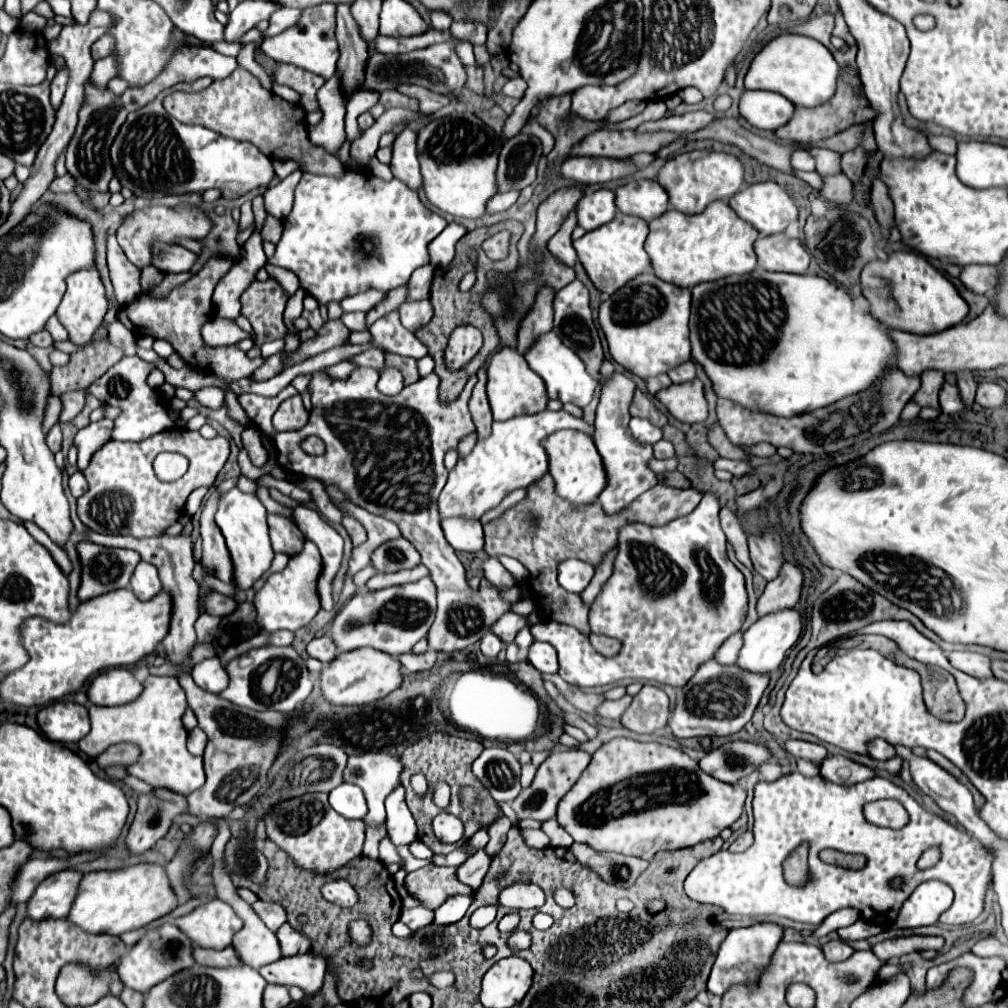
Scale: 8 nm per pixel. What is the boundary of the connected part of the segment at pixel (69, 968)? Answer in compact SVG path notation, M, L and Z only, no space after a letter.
M66 965L62 967L58 981L56 981L56 995L66 1007L88 1007L104 997L110 989L114 967L106 969L100 975L86 971L80 965Z

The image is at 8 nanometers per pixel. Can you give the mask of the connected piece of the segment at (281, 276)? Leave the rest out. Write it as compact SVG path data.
M266 265L264 267L266 271L268 271L268 275L272 277L272 279L276 279L278 283L280 283L280 287L284 287L284 291L292 297L294 293L296 293L296 289L300 287L298 285L298 277L292 273L292 271L288 271L288 269L282 269L282 267L276 267L276 265Z

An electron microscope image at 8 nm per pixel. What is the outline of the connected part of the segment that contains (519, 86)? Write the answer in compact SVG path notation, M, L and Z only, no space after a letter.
M514 77L514 79L510 79L506 85L504 85L504 93L506 95L510 95L510 97L516 97L516 99L522 99L524 97L524 91L526 91L526 83L524 83L524 79L522 77Z

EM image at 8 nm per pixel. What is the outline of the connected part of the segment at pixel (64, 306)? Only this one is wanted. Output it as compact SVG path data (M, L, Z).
M84 269L84 271L78 271L78 273L72 273L68 279L68 289L62 297L62 303L58 305L58 311L56 311L56 317L60 319L60 323L66 327L68 331L68 339L78 345L78 347L84 347L94 331L102 325L104 321L104 315L108 311L108 301L106 301L106 295L104 295L104 285L100 281L100 275L98 275L98 269Z

